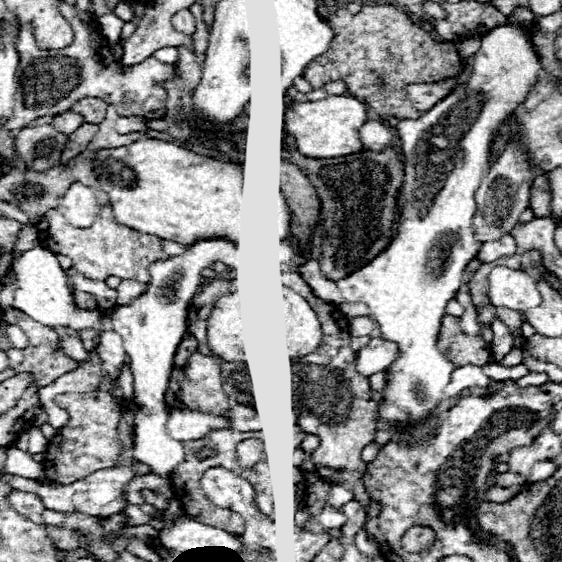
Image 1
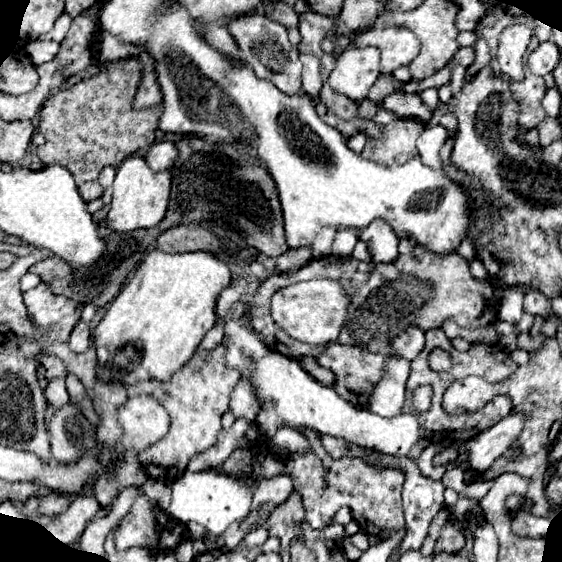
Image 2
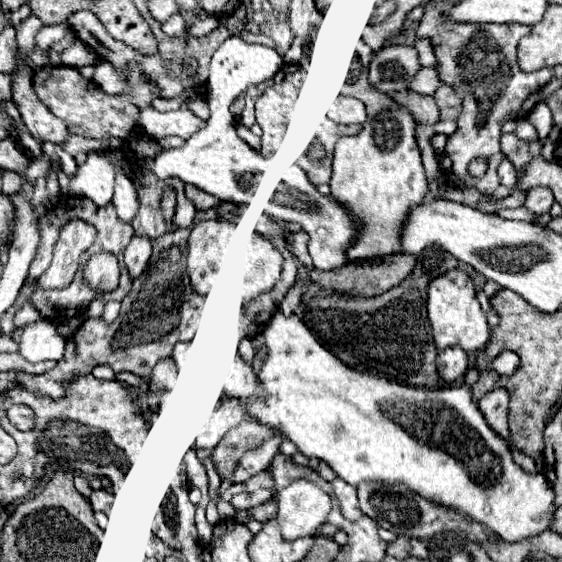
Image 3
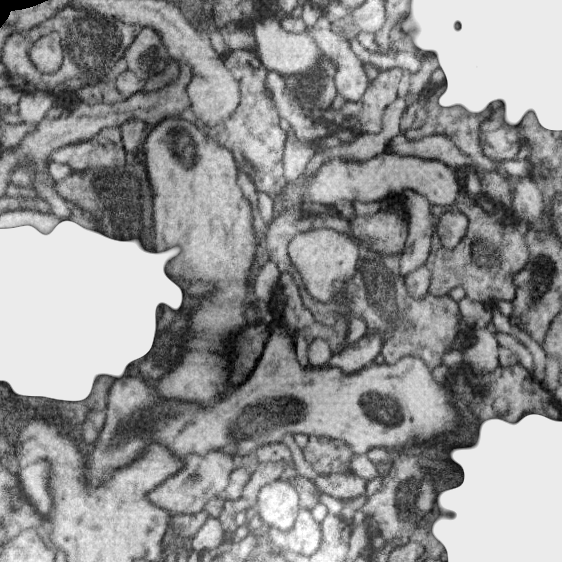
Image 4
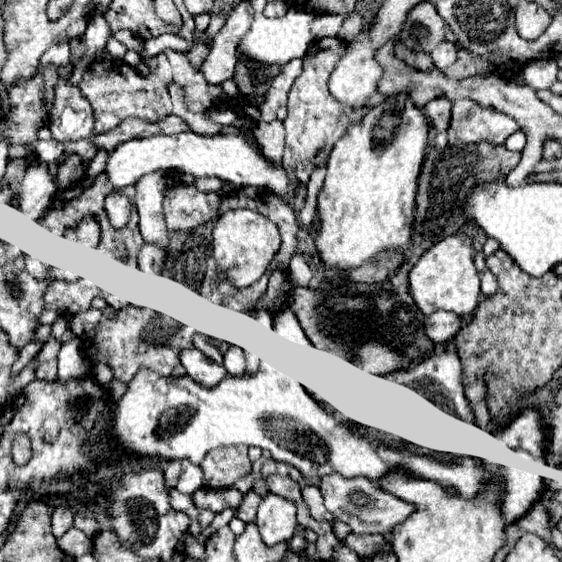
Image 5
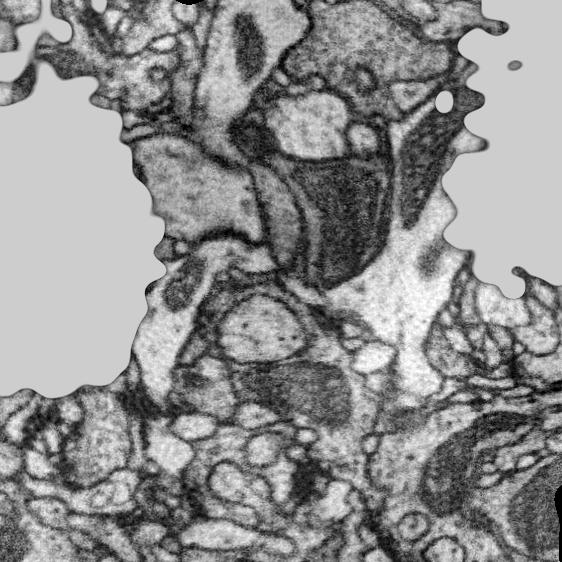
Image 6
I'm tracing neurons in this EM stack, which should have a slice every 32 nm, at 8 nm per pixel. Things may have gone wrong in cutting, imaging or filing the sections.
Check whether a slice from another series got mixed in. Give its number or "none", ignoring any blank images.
none

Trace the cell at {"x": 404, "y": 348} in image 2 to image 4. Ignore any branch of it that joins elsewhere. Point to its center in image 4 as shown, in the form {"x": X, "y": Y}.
{"x": 416, "y": 282}

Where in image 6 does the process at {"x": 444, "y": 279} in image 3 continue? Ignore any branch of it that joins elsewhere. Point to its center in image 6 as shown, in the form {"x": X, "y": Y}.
{"x": 315, "y": 127}

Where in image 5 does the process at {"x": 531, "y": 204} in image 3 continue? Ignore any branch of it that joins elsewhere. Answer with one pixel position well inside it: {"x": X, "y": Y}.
{"x": 552, "y": 150}

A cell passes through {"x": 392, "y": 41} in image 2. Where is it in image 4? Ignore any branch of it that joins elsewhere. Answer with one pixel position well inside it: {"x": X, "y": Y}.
{"x": 303, "y": 539}

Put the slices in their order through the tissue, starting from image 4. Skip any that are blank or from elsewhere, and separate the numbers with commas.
4, 5, 2, 1, 6, 3

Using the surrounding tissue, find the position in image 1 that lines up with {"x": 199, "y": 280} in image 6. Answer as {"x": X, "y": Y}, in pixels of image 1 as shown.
{"x": 189, "y": 278}

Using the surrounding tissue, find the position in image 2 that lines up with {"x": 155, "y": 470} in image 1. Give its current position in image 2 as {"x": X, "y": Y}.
{"x": 419, "y": 447}

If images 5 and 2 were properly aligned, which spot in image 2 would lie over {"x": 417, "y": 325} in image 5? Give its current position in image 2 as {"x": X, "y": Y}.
{"x": 180, "y": 167}

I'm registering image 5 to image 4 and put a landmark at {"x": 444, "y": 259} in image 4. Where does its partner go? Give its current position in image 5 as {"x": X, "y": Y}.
{"x": 125, "y": 241}

